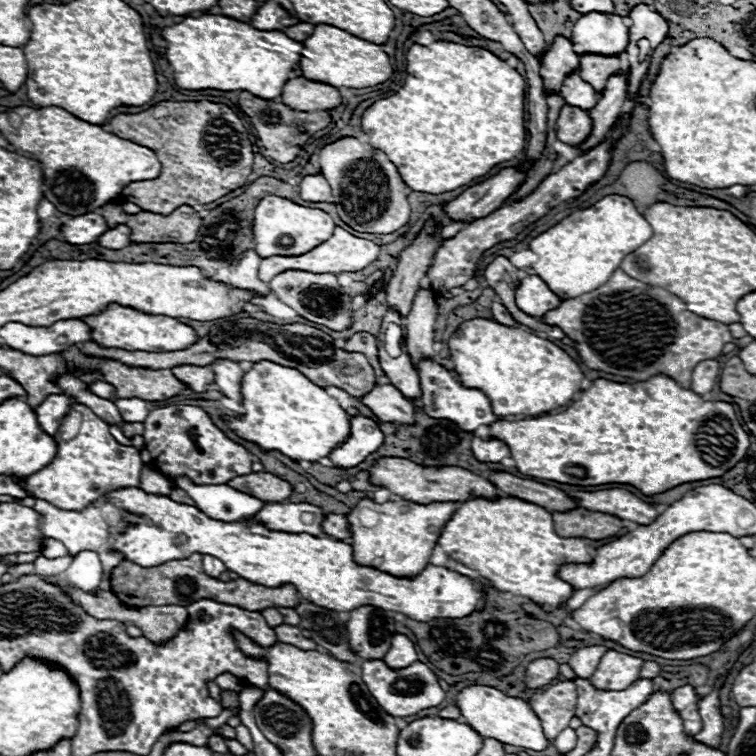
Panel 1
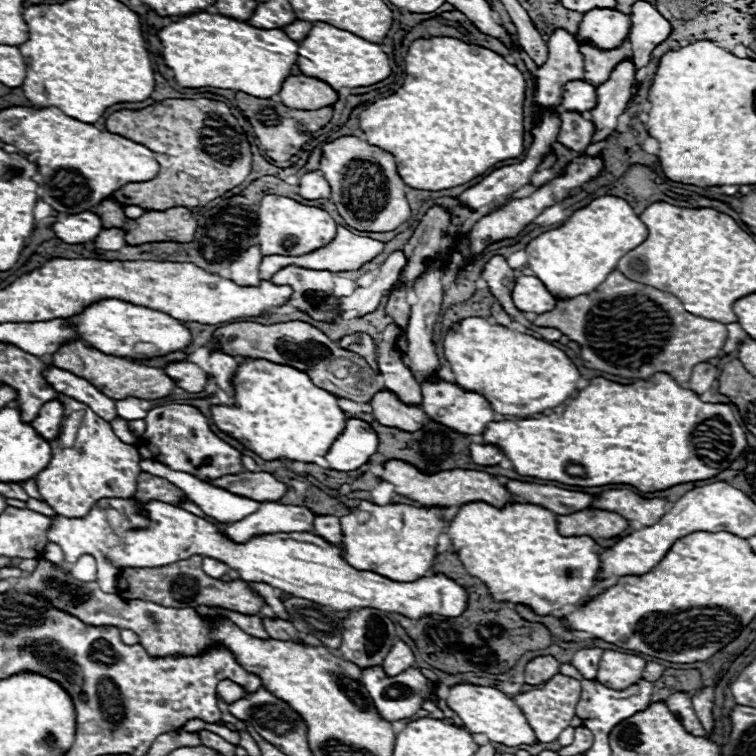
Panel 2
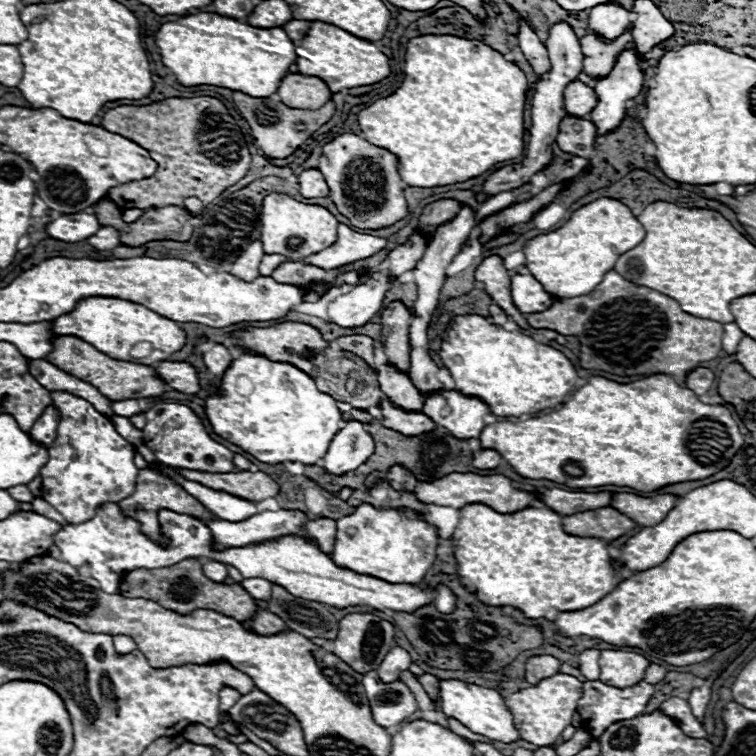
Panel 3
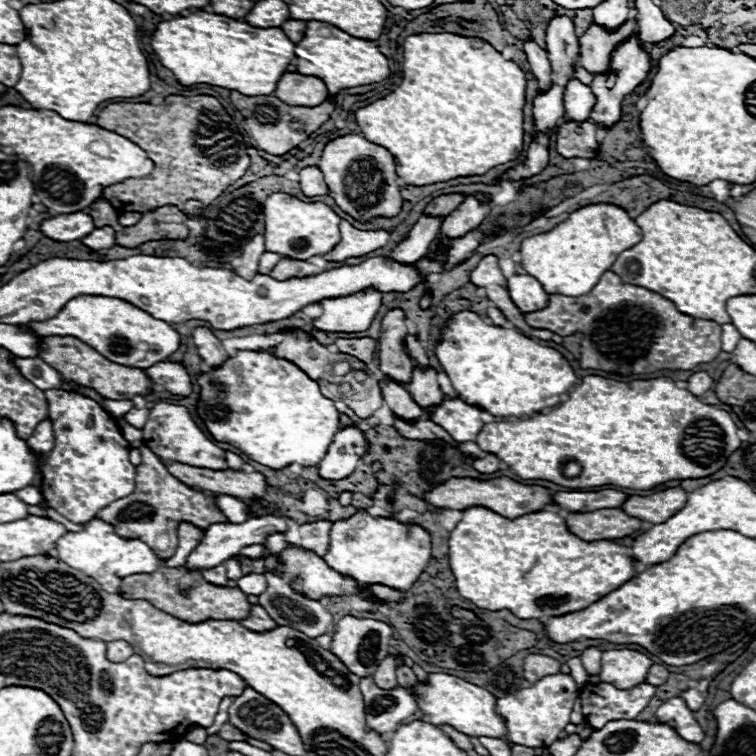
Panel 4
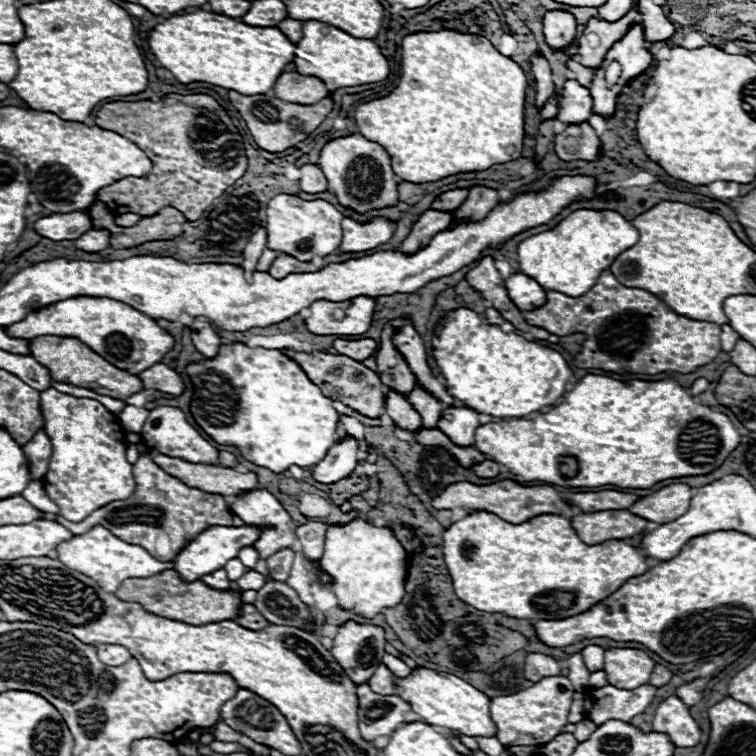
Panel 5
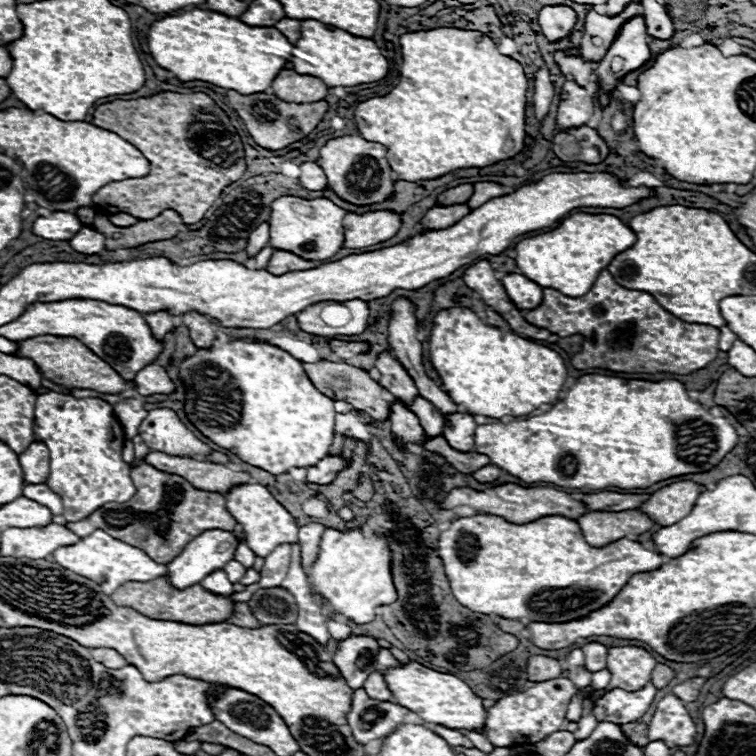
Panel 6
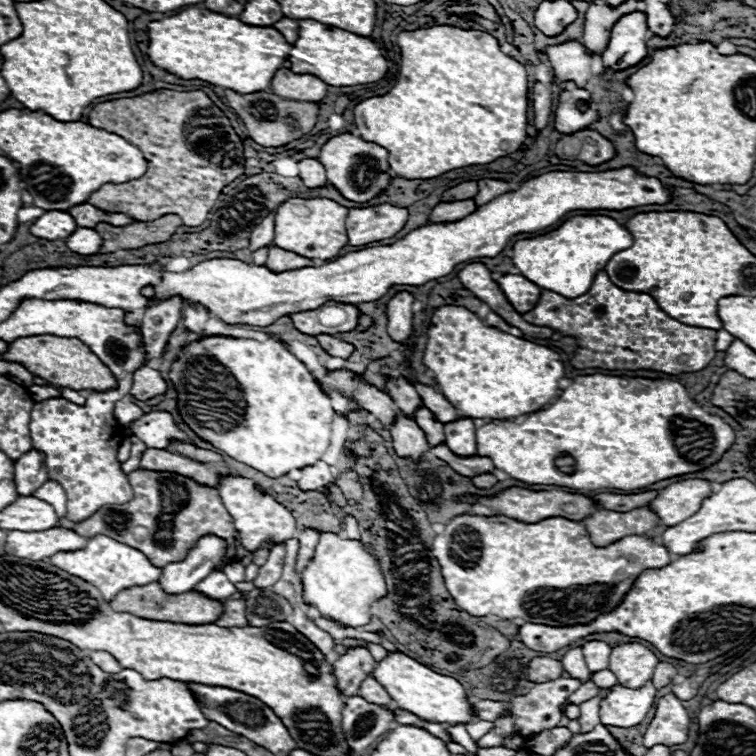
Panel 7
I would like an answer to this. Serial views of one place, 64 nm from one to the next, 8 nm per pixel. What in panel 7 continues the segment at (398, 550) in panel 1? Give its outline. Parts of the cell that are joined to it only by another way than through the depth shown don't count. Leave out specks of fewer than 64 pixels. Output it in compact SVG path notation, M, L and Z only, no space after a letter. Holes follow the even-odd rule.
M332 532L320 536L314 558L300 576L304 602L314 606L322 616L328 616L342 626L366 626L370 620L370 604L386 596L386 584L380 574L380 566L372 556L368 556L364 544L340 538Z

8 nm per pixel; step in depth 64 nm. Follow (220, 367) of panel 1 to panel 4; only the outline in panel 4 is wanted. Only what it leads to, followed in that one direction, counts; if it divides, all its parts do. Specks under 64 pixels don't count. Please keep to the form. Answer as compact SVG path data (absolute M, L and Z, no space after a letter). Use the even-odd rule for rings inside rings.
M206 326L194 328L192 330L192 340L194 340L196 348L198 348L198 354L206 360L208 366L218 366L228 358L226 350L222 348L220 340L212 334L210 328L206 328Z

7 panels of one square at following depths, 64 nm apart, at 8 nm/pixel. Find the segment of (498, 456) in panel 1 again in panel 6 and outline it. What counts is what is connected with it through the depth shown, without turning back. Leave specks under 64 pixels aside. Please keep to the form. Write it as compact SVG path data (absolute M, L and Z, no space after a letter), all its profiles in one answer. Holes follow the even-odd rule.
M490 464L490 466L486 466L486 468L480 468L480 470L474 472L472 476L474 476L476 482L488 484L488 482L494 482L494 480L500 476L500 468L496 468L494 464Z

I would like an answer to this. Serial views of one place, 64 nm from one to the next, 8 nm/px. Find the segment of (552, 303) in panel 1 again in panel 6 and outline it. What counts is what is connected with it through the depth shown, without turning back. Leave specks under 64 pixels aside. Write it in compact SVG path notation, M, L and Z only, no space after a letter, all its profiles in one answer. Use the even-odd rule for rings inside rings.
M506 274L502 286L518 310L532 310L542 302L542 288L522 274Z

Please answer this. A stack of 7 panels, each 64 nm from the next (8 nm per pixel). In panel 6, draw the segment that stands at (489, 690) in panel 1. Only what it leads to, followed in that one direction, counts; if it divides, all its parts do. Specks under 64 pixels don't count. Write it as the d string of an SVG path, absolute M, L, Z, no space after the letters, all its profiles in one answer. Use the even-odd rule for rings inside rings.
M408 662L394 668L384 668L382 676L386 678L386 684L390 686L390 692L394 694L394 700L402 704L404 708L416 712L422 720L432 724L442 724L452 730L480 730L486 722L486 712L482 706L482 698L478 698L468 684L464 684L460 678L452 674L442 674L436 670L430 670L418 662Z

